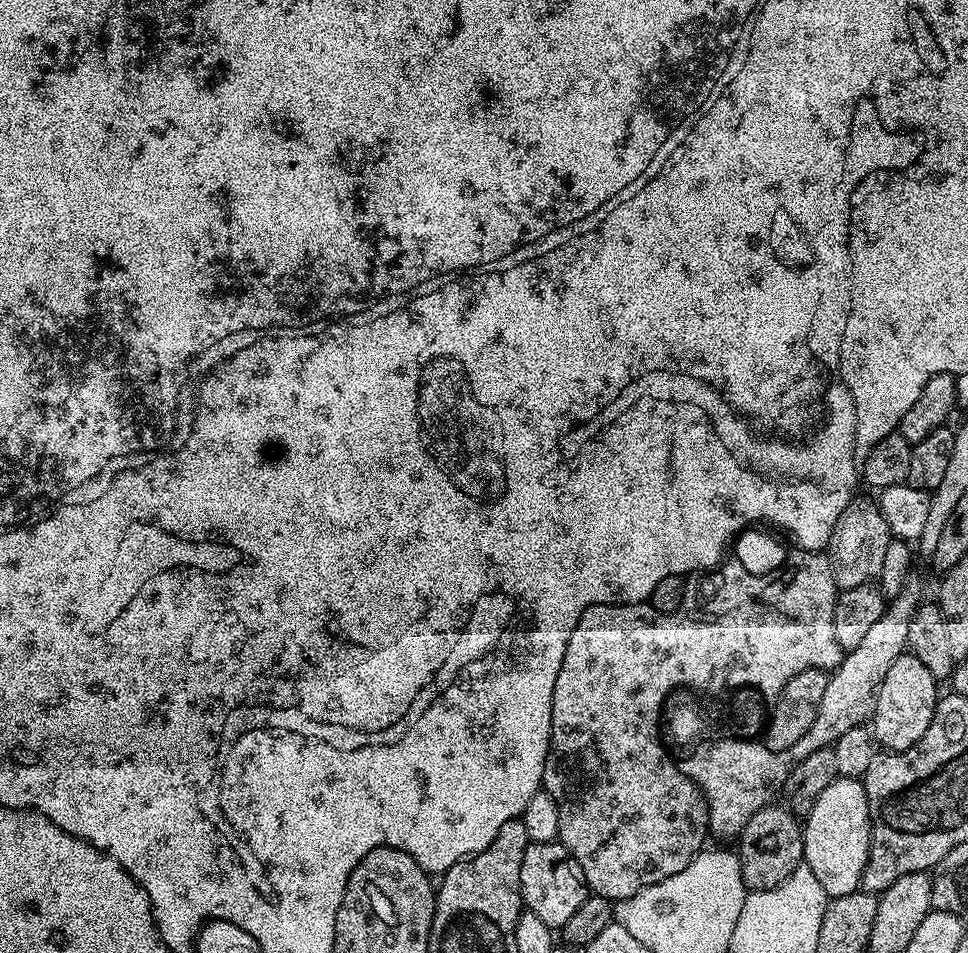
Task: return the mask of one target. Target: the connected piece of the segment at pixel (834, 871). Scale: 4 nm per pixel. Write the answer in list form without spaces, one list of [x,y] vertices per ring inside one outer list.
[[[837,776],[830,786],[826,786],[826,790],[822,790],[822,794],[818,794],[818,802],[814,802],[808,811],[802,827],[804,864],[812,871],[814,878],[818,878],[818,883],[828,897],[845,896],[857,891],[862,870],[866,870],[872,833],[870,806],[863,779]]]

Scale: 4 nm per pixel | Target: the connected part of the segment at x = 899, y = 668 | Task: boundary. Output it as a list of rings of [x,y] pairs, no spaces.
[[[907,651],[900,655],[890,666],[886,678],[882,682],[882,690],[878,690],[876,710],[870,721],[874,740],[881,749],[893,752],[905,752],[910,746],[926,734],[926,726],[930,726],[930,718],[934,718],[938,699],[938,681],[930,670],[926,670],[923,662]]]

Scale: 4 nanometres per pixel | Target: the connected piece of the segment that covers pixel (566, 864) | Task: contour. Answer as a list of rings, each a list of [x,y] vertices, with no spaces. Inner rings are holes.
[[[559,842],[529,843],[522,858],[520,871],[520,898],[523,907],[538,914],[549,928],[560,930],[573,917],[574,912],[589,898],[588,883],[582,874],[582,866]]]

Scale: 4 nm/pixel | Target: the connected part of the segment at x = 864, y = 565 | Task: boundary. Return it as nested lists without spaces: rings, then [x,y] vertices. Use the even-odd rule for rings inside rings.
[[[862,496],[855,497],[835,522],[826,549],[837,589],[853,589],[854,586],[879,579],[891,539],[891,532],[886,526],[886,520],[882,518],[879,505],[873,499],[870,501]]]

